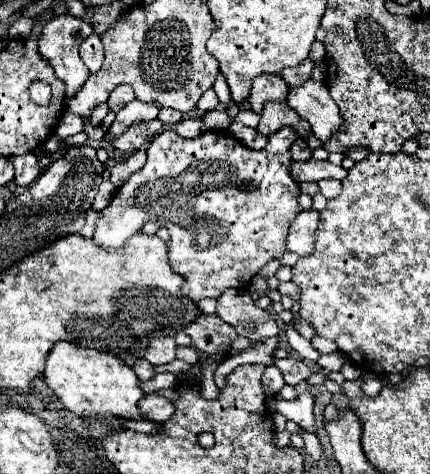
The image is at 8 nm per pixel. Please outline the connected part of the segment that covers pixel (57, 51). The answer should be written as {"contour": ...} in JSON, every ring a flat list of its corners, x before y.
{"contour":[[55,16,53,20,49,20,39,36,37,36,37,42,39,42,39,54,49,58,55,74,65,80,67,84,67,96,75,94,79,86,85,84,85,80,89,78,89,70,87,66,83,64,83,60,79,58,79,44,91,34,91,26,79,18,73,18,73,16]]}

